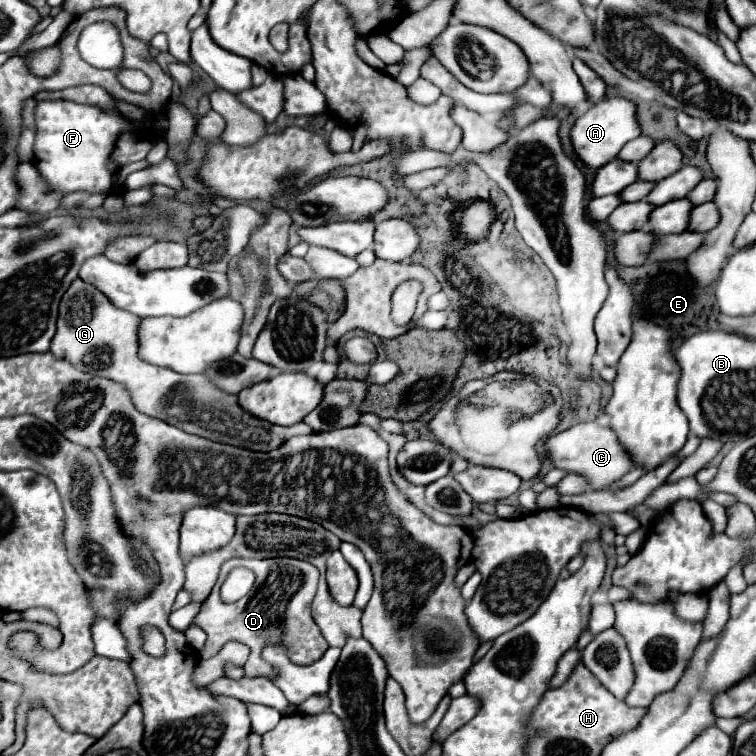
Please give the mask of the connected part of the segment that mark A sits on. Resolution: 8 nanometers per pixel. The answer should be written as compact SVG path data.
M605 98L597 104L593 104L583 116L577 118L573 130L571 130L571 140L575 146L577 156L585 162L585 166L589 168L601 168L607 162L615 160L617 154L621 152L621 148L633 140L641 136L641 126L637 120L637 104L627 100L627 98Z

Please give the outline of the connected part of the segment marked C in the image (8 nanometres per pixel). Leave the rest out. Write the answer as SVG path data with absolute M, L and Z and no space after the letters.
M581 422L565 432L551 436L547 440L547 452L557 468L585 476L588 487L592 490L606 489L615 481L621 480L635 466L629 452L617 440L617 434L609 426L601 426L597 422Z

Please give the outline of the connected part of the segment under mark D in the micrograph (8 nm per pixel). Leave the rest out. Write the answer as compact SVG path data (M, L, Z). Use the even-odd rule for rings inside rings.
M231 558L221 566L219 580L207 596L203 610L195 618L195 624L207 634L207 642L201 648L201 660L215 656L221 646L229 640L243 642L251 648L251 656L247 660L247 676L265 676L265 660L261 658L261 650L269 642L281 642L289 646L289 658L295 664L313 664L319 660L329 648L327 640L321 636L321 630L311 618L311 602L315 598L319 572L313 564L295 560L295 558L269 558L269 560L253 560L253 558ZM245 566L255 572L255 584L247 596L233 604L225 604L219 598L219 586L227 578L229 570Z

